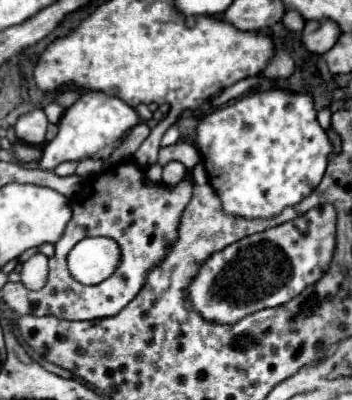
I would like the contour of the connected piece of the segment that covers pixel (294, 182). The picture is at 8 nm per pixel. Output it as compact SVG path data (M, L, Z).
M282 90L244 96L202 118L196 132L196 144L208 172L208 182L218 192L224 212L244 218L270 218L280 214L282 208L298 204L320 184L328 164L328 154L332 152L328 136L316 120L312 98L308 94L290 94Z

